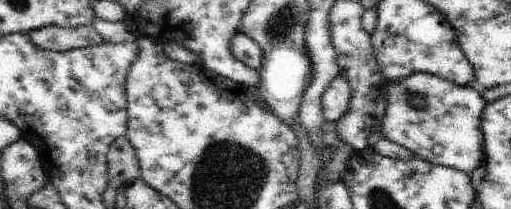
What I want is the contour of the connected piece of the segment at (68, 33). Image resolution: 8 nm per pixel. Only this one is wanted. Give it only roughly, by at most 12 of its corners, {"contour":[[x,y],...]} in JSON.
{"contour":[[92,25],[30,31],[38,48],[73,51],[105,42]]}

